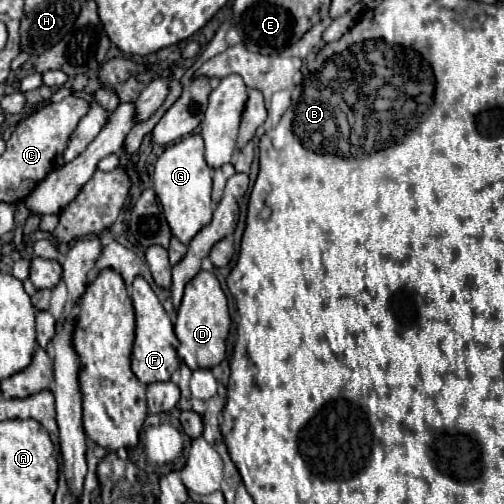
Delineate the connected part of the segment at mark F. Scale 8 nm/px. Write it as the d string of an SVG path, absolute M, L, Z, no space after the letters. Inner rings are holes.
M137 276L133 282L131 290L131 300L135 308L135 318L137 318L137 330L135 330L135 344L133 344L133 356L131 356L131 368L135 376L143 384L151 382L165 382L171 380L171 374L179 368L179 358L177 358L177 336L173 332L173 324L169 314L163 310L161 302L157 300L155 292L151 286Z

